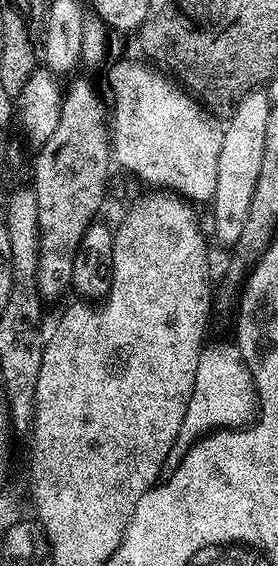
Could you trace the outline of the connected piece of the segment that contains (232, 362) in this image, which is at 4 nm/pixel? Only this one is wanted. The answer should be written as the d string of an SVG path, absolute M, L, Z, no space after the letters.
M205 349L198 360L198 376L194 376L194 392L190 396L186 416L182 416L182 428L178 428L174 448L170 448L170 456L166 456L164 461L165 471L176 470L178 464L182 464L186 452L190 452L192 445L201 438L221 430L247 427L257 410L256 384L252 381L248 366L240 359L239 350Z

